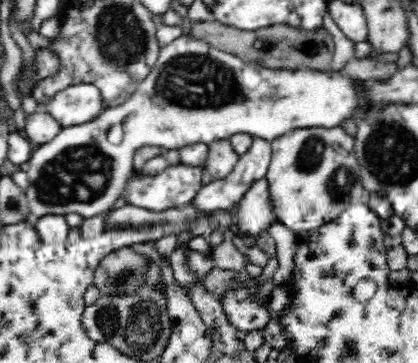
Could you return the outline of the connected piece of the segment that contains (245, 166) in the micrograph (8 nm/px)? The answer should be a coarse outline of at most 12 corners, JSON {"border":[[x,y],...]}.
{"border":[[254,137],[234,171],[198,189],[189,203],[206,214],[238,206],[266,177],[271,141]]}

